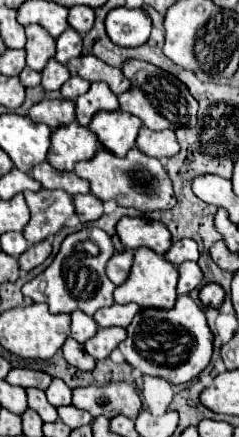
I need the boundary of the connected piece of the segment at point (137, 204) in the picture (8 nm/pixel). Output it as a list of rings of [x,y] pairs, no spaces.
[[[133,147],[125,157],[115,157],[113,153],[101,149],[93,159],[75,163],[75,175],[87,179],[91,183],[91,193],[103,203],[115,201],[121,207],[133,207],[141,213],[175,207],[175,195],[167,171],[159,159],[143,155],[137,147]]]

